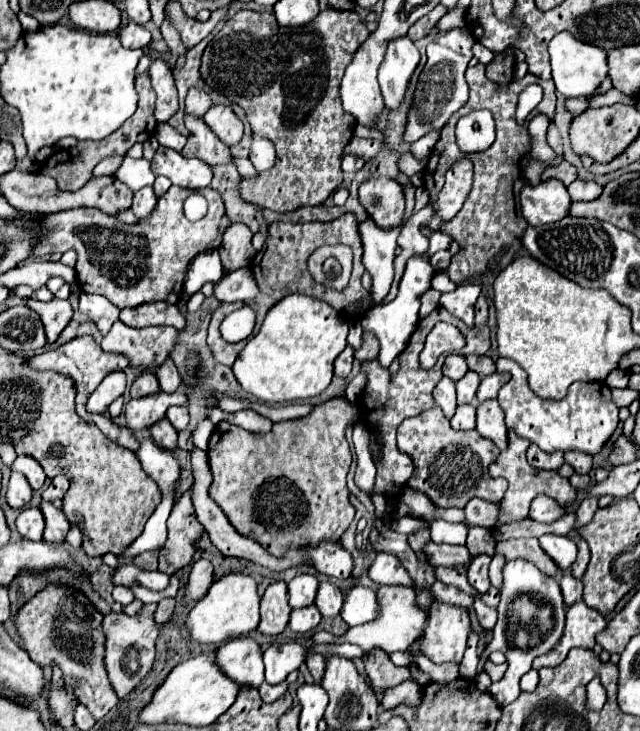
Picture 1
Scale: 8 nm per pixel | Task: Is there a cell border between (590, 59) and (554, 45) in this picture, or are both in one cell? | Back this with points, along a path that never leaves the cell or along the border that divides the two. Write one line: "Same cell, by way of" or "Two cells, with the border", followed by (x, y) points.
Same cell, by way of (570, 56)

